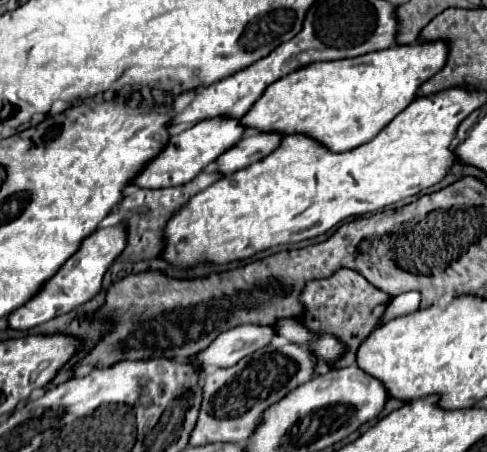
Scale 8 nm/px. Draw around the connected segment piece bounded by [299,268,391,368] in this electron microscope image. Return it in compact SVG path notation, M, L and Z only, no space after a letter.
M341 268L331 278L311 280L311 284L305 286L305 292L303 292L301 300L307 308L307 312L301 314L299 320L305 326L309 326L315 332L331 332L351 348L351 352L347 352L347 356L343 356L343 362L337 364L337 368L343 368L343 366L353 364L355 350L371 334L375 322L383 314L391 296L387 296L385 292L381 292L379 288L369 284L359 272Z

